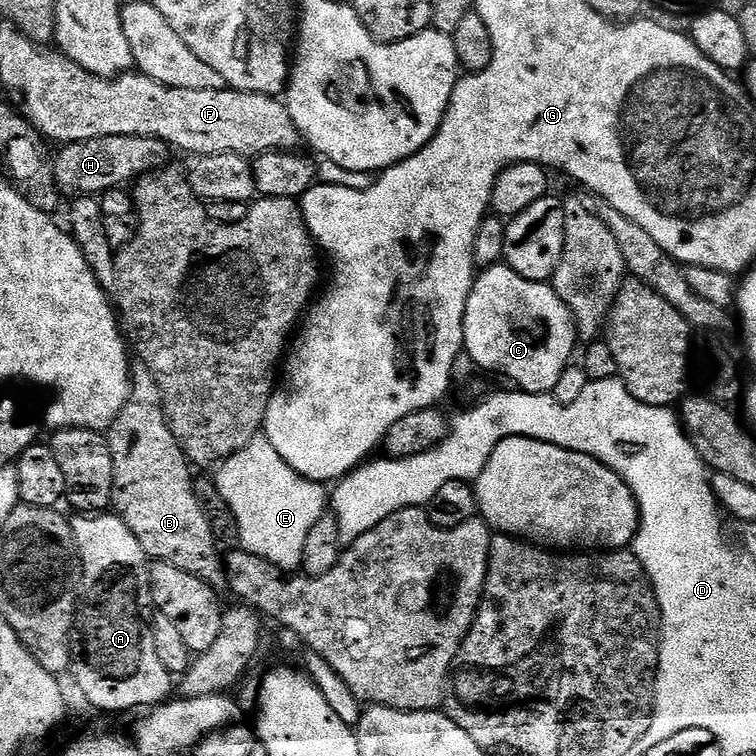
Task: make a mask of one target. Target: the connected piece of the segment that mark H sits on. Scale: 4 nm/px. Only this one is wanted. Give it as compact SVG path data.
M136 135L90 138L63 145L59 151L55 153L52 169L56 185L68 198L99 197L100 193L111 188L131 185L138 177L167 167L172 155L172 149L161 139Z

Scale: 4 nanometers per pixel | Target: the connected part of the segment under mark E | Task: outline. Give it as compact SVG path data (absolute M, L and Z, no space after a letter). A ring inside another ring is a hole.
M267 438L252 440L238 454L219 465L214 479L240 527L238 544L243 551L269 562L285 574L300 568L306 534L326 515L330 492L323 483L308 480L292 469L270 446Z

